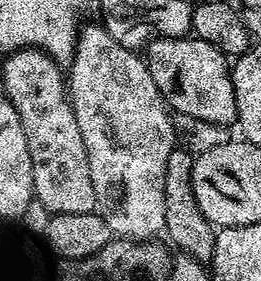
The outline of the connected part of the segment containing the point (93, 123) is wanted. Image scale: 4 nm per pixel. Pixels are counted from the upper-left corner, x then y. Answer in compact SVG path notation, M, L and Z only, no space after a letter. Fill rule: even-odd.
M94 22L88 26L83 25L79 29L78 40L74 45L74 57L68 68L68 95L76 114L77 125L80 126L81 137L84 138L84 146L88 153L89 174L92 179L93 190L97 196L97 207L101 215L110 226L113 235L121 239L151 240L164 230L166 202L164 194L164 182L166 180L166 163L173 149L176 147L176 133L174 131L173 117L169 105L160 94L159 87L152 79L151 70L146 65L145 59L131 48L126 48L116 42L105 27Z

